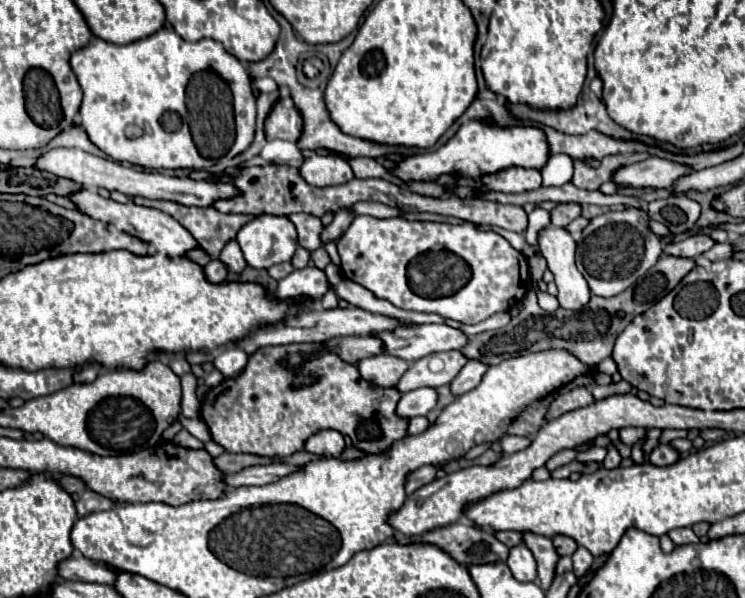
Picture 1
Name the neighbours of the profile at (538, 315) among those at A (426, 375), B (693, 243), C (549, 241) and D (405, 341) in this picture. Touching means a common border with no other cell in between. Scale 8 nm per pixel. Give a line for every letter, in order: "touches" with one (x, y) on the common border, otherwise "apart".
A: touches (464, 354)
B: touches (680, 257)
C: touches (576, 309)
D: touches (466, 343)

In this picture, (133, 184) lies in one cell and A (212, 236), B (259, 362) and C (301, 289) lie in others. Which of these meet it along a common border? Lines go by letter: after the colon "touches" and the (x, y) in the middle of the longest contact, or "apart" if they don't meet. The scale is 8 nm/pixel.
A: touches (171, 200)
B: apart
C: apart

